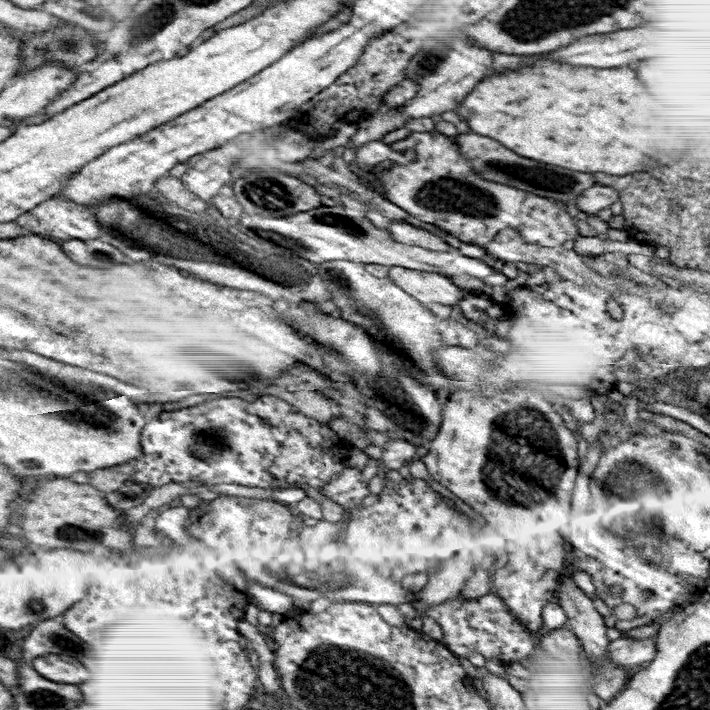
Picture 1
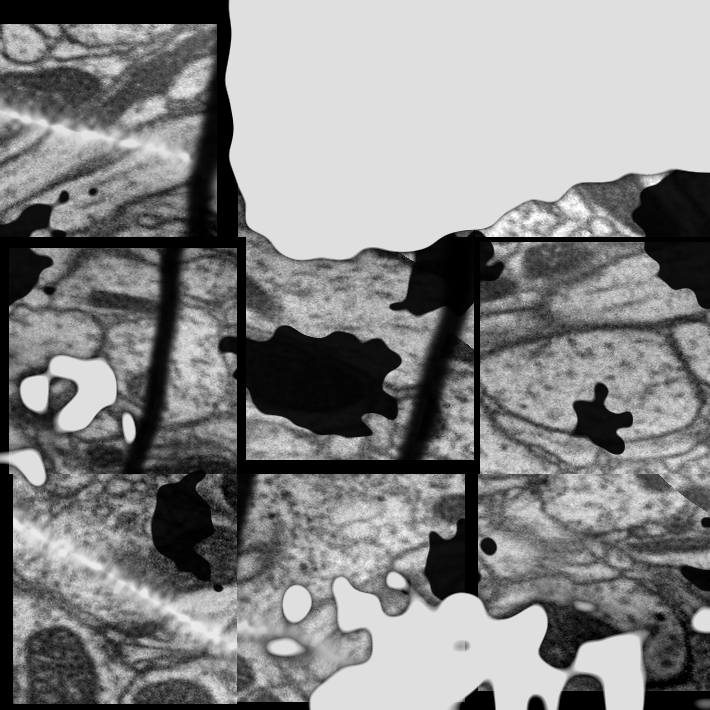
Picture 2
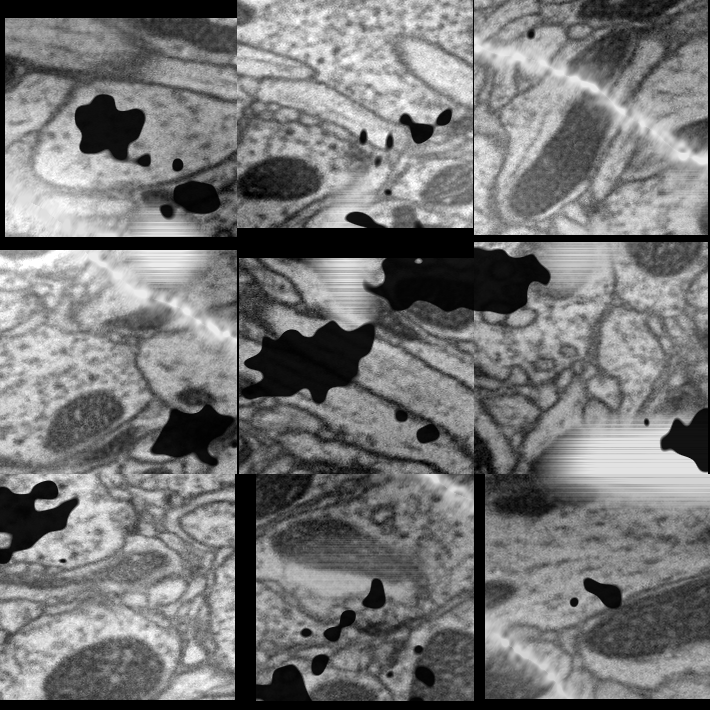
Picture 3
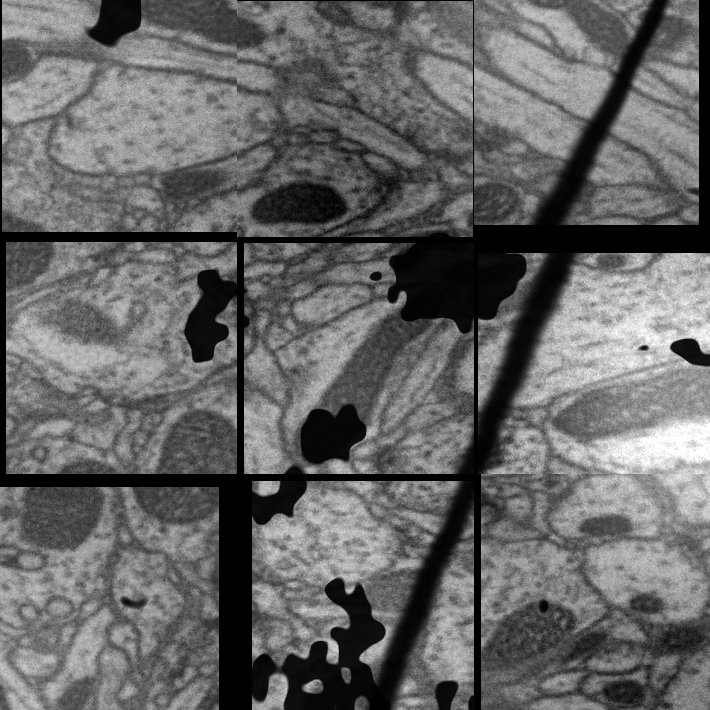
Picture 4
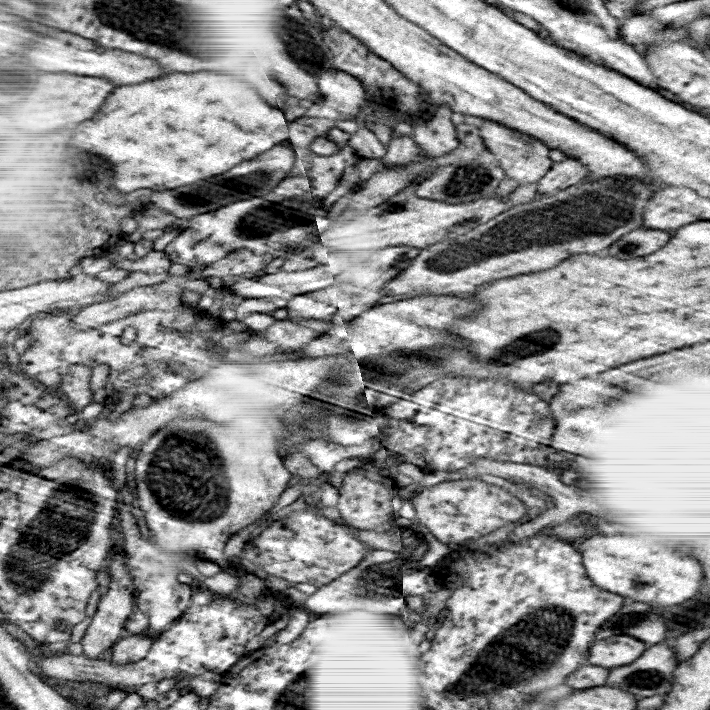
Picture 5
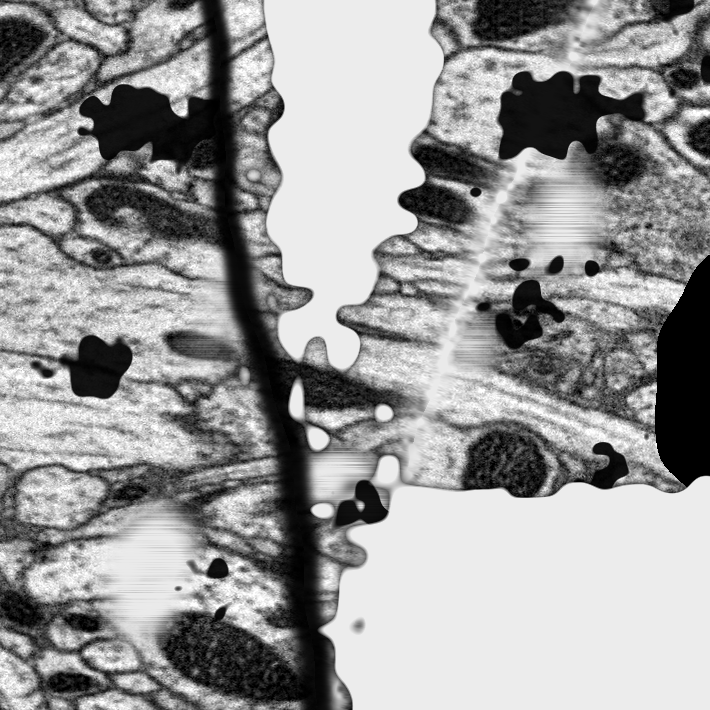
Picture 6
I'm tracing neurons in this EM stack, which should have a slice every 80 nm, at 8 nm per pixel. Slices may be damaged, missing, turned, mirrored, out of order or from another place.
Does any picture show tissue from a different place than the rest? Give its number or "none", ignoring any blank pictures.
none

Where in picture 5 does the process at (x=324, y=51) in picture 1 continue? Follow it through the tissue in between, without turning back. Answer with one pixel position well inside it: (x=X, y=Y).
(x=452, y=82)

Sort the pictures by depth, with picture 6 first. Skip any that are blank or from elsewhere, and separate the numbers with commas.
6, 5, 1, 4, 3, 2

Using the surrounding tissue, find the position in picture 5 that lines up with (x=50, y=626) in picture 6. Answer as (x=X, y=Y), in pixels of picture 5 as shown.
(x=672, y=620)

